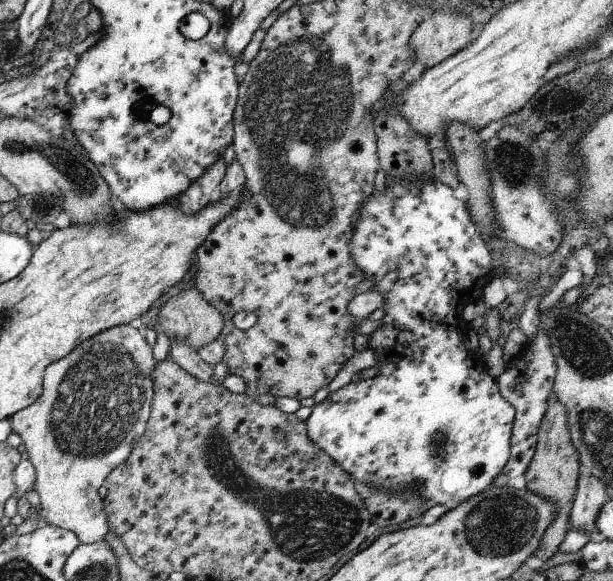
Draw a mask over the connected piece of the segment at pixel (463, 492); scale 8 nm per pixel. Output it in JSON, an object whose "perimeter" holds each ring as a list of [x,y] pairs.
{"perimeter":[[[432,174],[426,181],[386,181],[384,179],[384,189],[381,194],[372,193],[364,199],[364,203],[358,209],[358,219],[352,227],[352,237],[348,241],[348,251],[352,256],[352,263],[360,269],[362,279],[373,282],[370,291],[376,291],[384,297],[382,305],[383,317],[382,323],[372,333],[367,336],[367,349],[370,349],[374,355],[377,368],[377,374],[374,377],[350,381],[336,391],[328,393],[320,403],[311,406],[311,413],[304,421],[307,425],[308,439],[320,449],[346,475],[348,479],[358,481],[366,487],[376,487],[382,491],[404,491],[408,487],[416,487],[416,493],[420,501],[428,505],[444,505],[447,508],[453,508],[473,495],[478,495],[480,491],[491,488],[490,483],[494,477],[500,475],[500,471],[506,461],[510,447],[508,447],[514,409],[500,395],[495,378],[488,376],[484,365],[480,361],[477,353],[468,353],[462,347],[462,340],[465,338],[465,331],[471,326],[461,317],[461,311],[466,305],[480,301],[482,299],[483,287],[491,280],[494,273],[493,258],[494,256],[486,247],[485,241],[481,234],[478,233],[476,226],[468,215],[465,203],[456,199],[452,193],[452,187],[434,180]]]}

